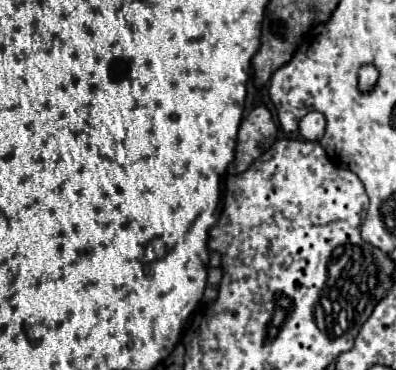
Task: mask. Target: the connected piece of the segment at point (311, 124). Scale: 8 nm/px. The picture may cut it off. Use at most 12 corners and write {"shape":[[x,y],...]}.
{"shape":[[309,112],[299,122],[305,140],[319,142],[325,134],[325,116]]}

